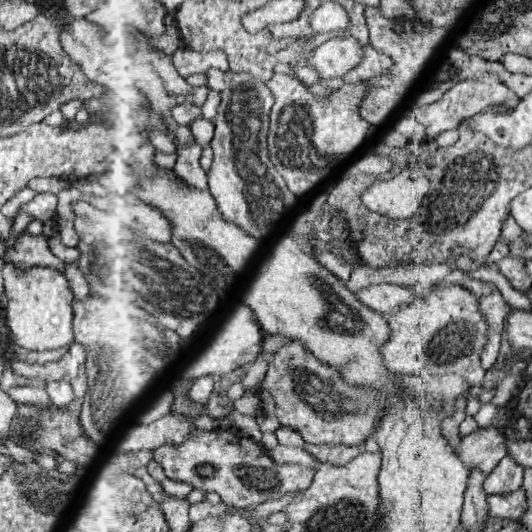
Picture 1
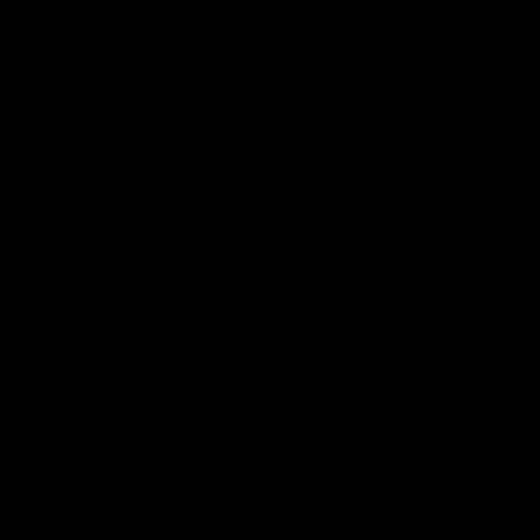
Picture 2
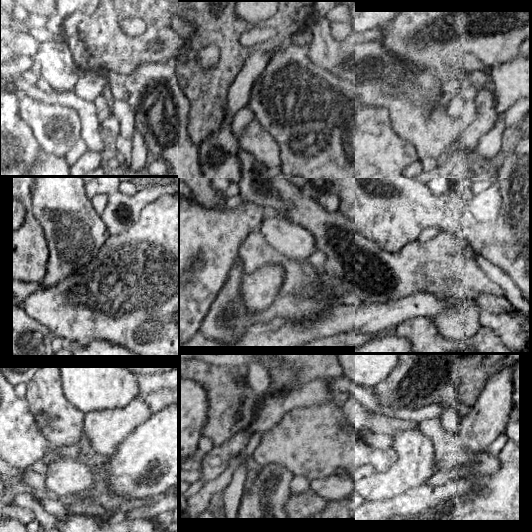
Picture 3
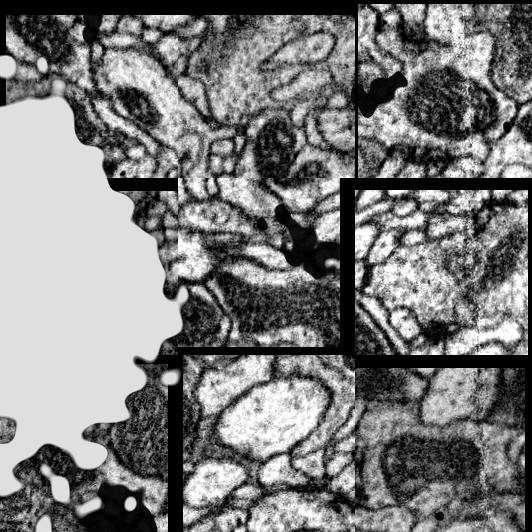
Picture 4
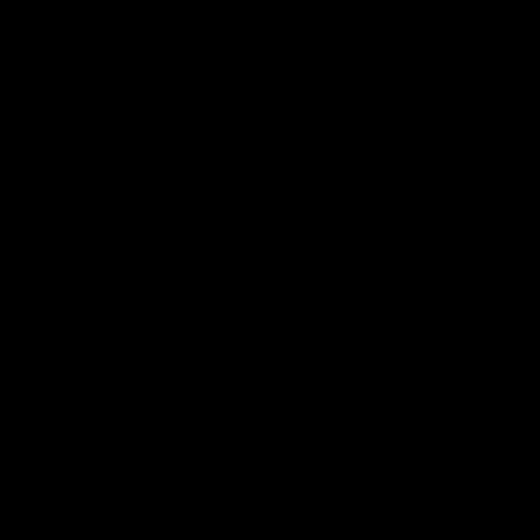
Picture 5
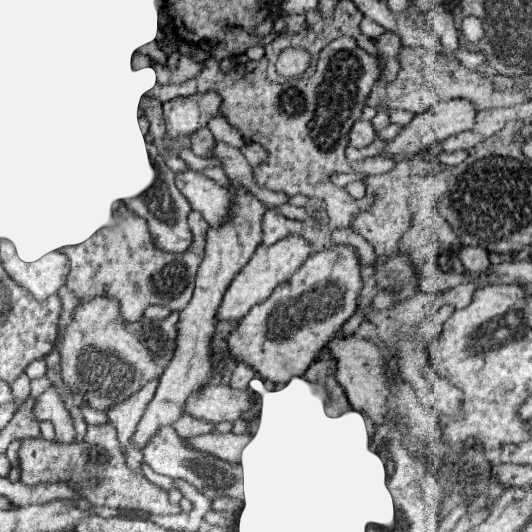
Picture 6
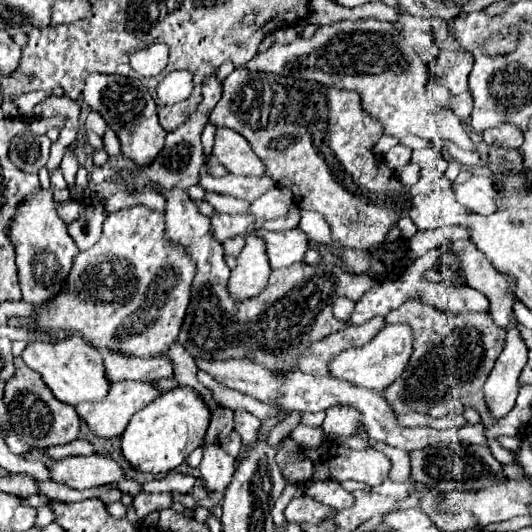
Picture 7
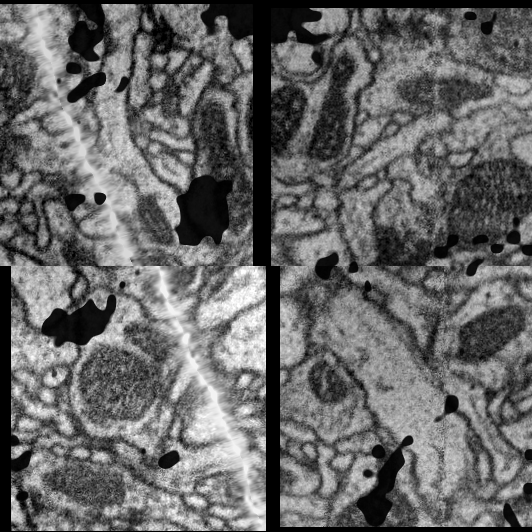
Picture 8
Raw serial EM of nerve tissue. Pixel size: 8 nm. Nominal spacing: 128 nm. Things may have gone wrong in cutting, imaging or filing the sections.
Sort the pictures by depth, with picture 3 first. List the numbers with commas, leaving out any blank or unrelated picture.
3, 7, 4, 1, 8, 6

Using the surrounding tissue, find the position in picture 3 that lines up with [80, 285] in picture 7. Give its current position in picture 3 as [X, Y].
[115, 276]

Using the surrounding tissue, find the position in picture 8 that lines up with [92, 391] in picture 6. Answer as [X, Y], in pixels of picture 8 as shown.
[106, 399]

